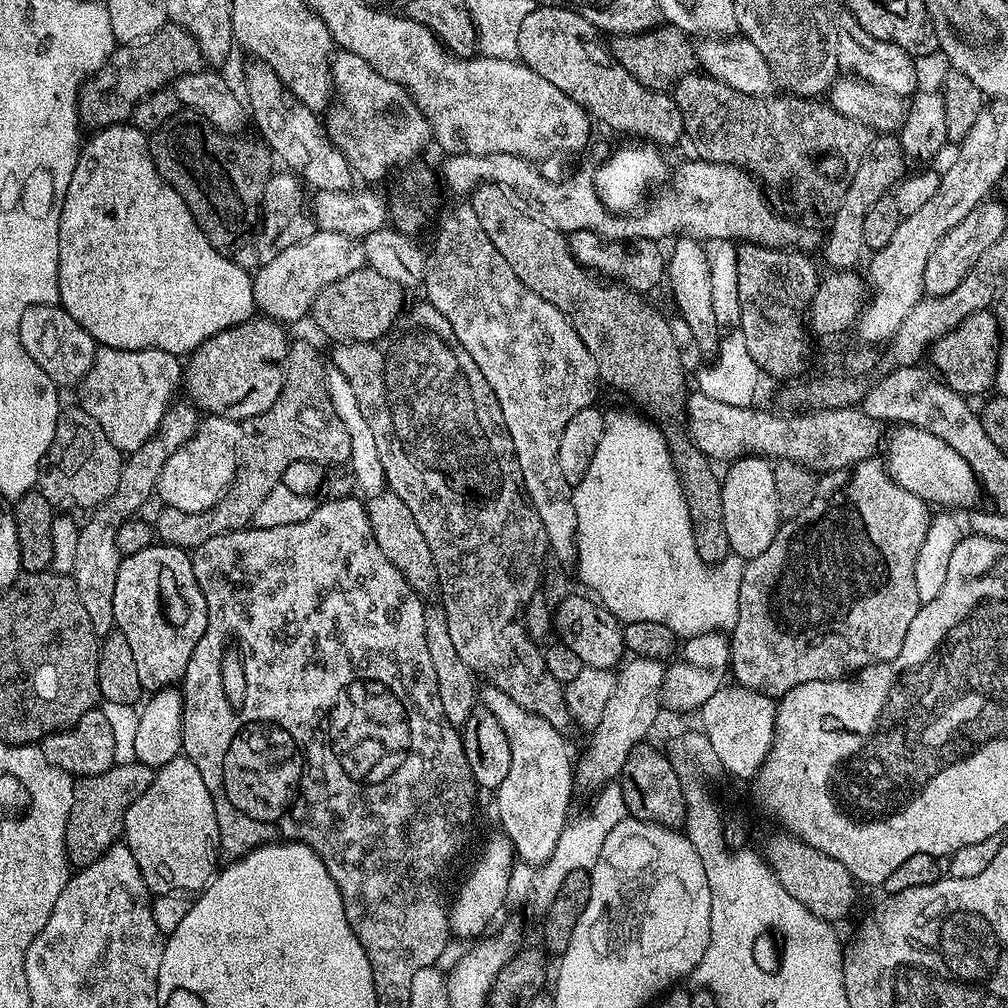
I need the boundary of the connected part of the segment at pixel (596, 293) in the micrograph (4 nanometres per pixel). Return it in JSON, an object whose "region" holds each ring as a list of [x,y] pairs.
{"region":[[[481,184],[471,197],[471,211],[478,218],[482,230],[486,230],[486,238],[494,242],[494,250],[506,258],[506,266],[518,274],[520,281],[538,298],[546,298],[550,306],[554,306],[572,321],[578,338],[590,350],[590,358],[594,358],[601,381],[620,392],[625,392],[632,400],[637,400],[642,407],[658,416],[670,416],[678,408],[686,404],[684,392],[684,364],[680,361],[680,348],[676,345],[676,336],[668,325],[668,320],[656,308],[647,304],[641,293],[611,279],[601,279],[597,273],[582,267],[570,254],[570,246],[565,233],[556,228],[547,228],[542,222],[528,215],[523,208],[517,206],[503,190],[494,184]]]}

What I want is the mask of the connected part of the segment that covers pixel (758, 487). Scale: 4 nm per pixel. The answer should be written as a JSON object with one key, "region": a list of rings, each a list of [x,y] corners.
{"region":[[[746,454],[734,460],[727,468],[728,473],[722,476],[720,493],[722,494],[722,518],[726,526],[726,538],[730,538],[731,555],[739,556],[747,562],[758,558],[774,542],[776,532],[781,526],[782,517],[776,505],[776,491],[774,490],[774,470],[772,464],[763,456]]]}

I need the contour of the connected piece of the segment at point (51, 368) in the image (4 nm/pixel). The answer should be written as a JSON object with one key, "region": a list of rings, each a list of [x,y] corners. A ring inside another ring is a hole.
{"region":[[[39,304],[25,312],[20,323],[20,341],[24,349],[46,370],[46,374],[61,389],[83,385],[88,372],[96,365],[98,345],[91,336],[63,307],[55,304]]]}

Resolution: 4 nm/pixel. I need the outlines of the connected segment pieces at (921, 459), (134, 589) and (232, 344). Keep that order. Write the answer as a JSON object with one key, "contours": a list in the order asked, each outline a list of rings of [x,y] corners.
{"contours":[[[[896,426],[891,431],[888,453],[882,456],[882,463],[895,484],[932,506],[968,506],[964,504],[972,504],[982,496],[980,482],[966,458],[946,446],[942,438],[911,426]]],[[[153,542],[146,550],[121,559],[118,566],[118,582],[114,582],[115,631],[126,634],[134,663],[138,666],[138,682],[145,693],[156,692],[167,684],[179,685],[184,679],[190,656],[198,646],[198,640],[206,634],[208,603],[194,578],[192,557],[185,549],[174,548],[163,542]]],[[[253,318],[219,332],[183,369],[182,388],[185,393],[188,391],[187,399],[197,409],[205,408],[205,413],[237,422],[270,410],[282,394],[288,363],[290,336],[284,333],[284,328],[279,320]]]]}

